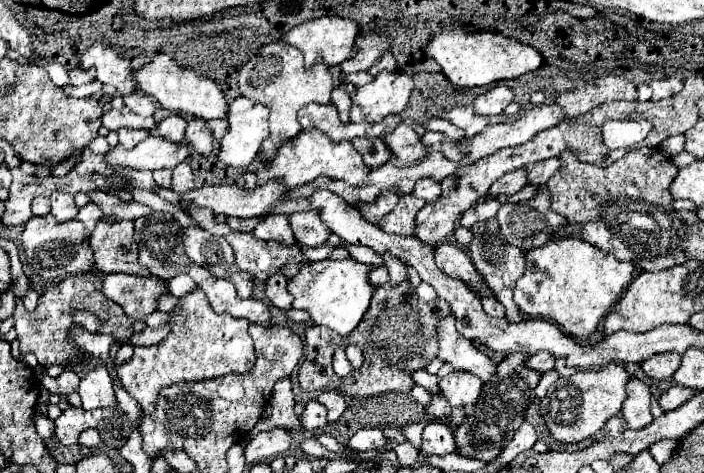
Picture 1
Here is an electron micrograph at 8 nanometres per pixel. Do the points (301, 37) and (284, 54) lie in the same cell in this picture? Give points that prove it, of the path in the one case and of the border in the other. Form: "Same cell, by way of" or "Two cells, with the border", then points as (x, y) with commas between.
Two cells, with the border (281, 40), (285, 44), (293, 45), (296, 49), (299, 49), (303, 53), (305, 64), (308, 67), (311, 67), (317, 60), (324, 60), (335, 70)

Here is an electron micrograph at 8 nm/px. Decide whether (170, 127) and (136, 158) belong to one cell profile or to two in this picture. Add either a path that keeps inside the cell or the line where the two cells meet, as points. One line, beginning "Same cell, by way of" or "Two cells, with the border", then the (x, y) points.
Two cells, with the border (154, 133), (157, 136), (163, 137), (168, 141), (173, 141), (174, 143), (185, 142)

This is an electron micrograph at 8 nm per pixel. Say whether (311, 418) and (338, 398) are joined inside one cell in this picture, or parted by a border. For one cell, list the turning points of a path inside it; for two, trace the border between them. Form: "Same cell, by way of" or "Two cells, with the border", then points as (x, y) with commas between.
Two cells, with the border (316, 400), (318, 401), (318, 403), (324, 405), (324, 407), (327, 409), (327, 423)

